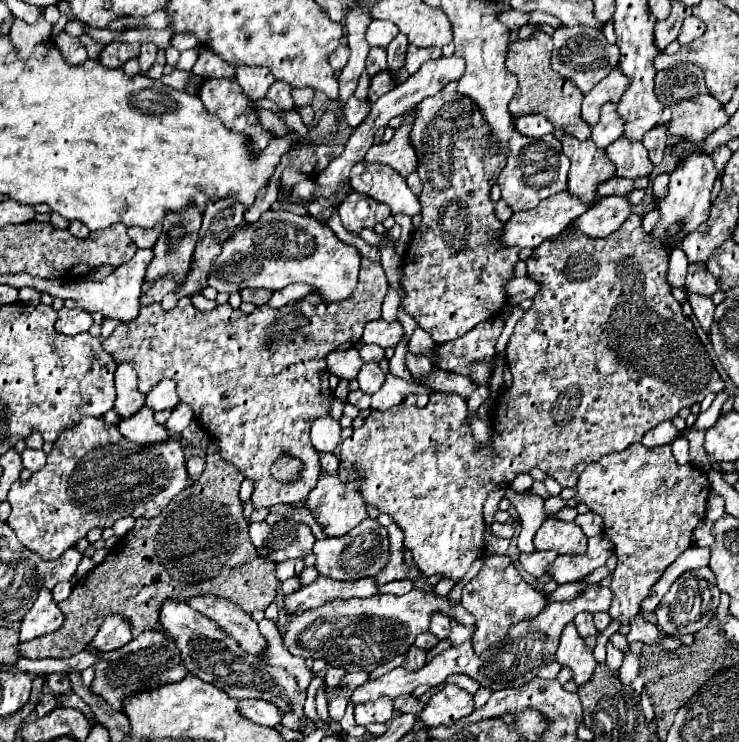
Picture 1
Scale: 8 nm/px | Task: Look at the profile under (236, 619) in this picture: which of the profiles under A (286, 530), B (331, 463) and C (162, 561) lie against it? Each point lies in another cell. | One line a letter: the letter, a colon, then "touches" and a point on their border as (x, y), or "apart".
A: apart
B: apart
C: touches (225, 599)

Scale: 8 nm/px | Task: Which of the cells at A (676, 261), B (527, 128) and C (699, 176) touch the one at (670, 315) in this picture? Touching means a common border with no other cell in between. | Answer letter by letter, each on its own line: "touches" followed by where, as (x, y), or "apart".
A: touches (667, 269)
B: apart
C: touches (656, 239)

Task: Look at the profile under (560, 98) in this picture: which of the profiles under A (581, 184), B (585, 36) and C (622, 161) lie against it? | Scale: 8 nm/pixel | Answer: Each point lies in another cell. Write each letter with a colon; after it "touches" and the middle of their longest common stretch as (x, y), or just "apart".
A: touches (573, 135)
B: touches (559, 72)
C: apart

